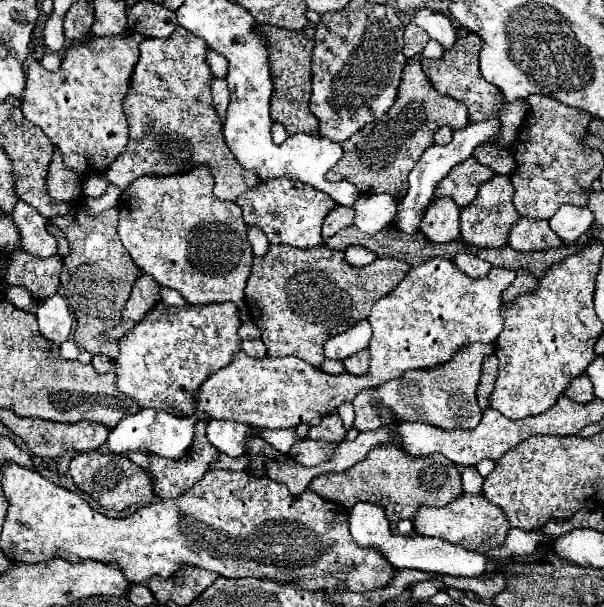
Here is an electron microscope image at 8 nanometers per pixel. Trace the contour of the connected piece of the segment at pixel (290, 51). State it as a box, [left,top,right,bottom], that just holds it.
[256,24,318,134]

